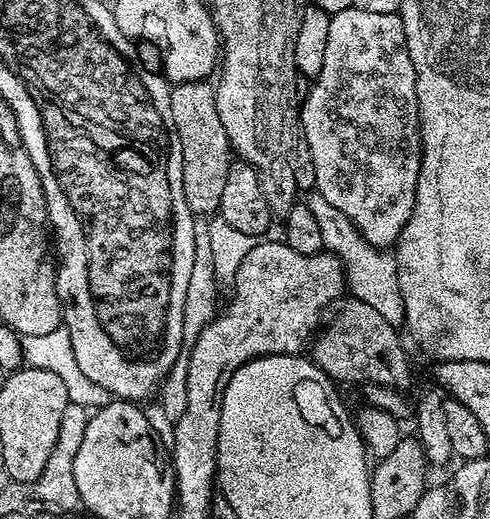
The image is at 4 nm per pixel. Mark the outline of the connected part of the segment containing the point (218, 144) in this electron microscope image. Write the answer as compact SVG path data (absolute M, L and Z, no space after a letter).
M206 80L184 82L170 89L172 122L180 142L180 154L184 166L184 198L191 212L198 218L210 218L219 211L228 170L232 163L230 139L220 122L220 110L214 101L216 88Z

